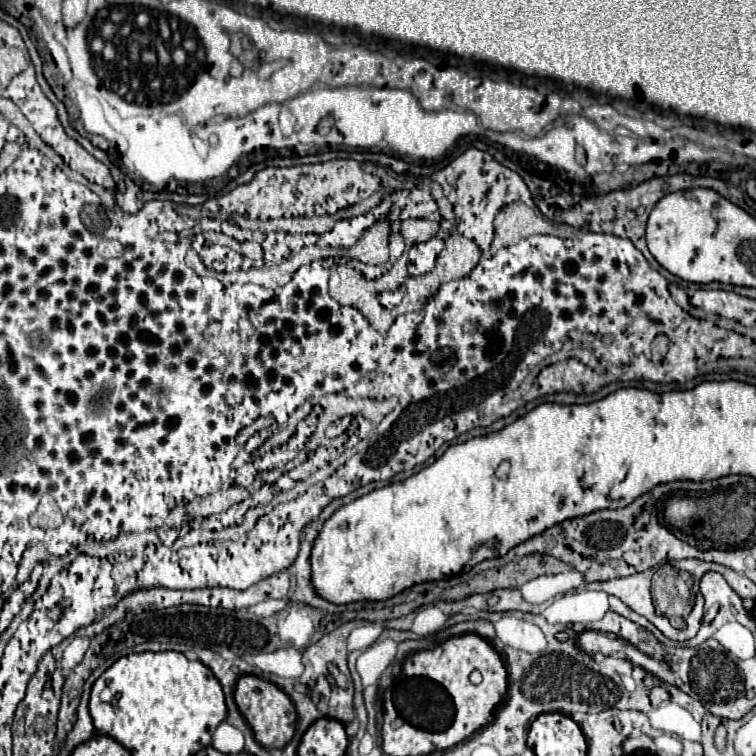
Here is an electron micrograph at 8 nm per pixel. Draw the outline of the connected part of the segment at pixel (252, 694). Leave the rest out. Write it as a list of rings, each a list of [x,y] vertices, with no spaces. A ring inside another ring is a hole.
[[[244,674],[240,676],[238,684],[236,684],[236,692],[234,692],[236,704],[242,712],[242,716],[246,718],[246,722],[250,724],[254,738],[258,740],[258,744],[266,746],[266,748],[284,748],[290,738],[294,736],[294,724],[296,724],[296,708],[292,704],[292,700],[272,682],[260,680],[252,674]]]

